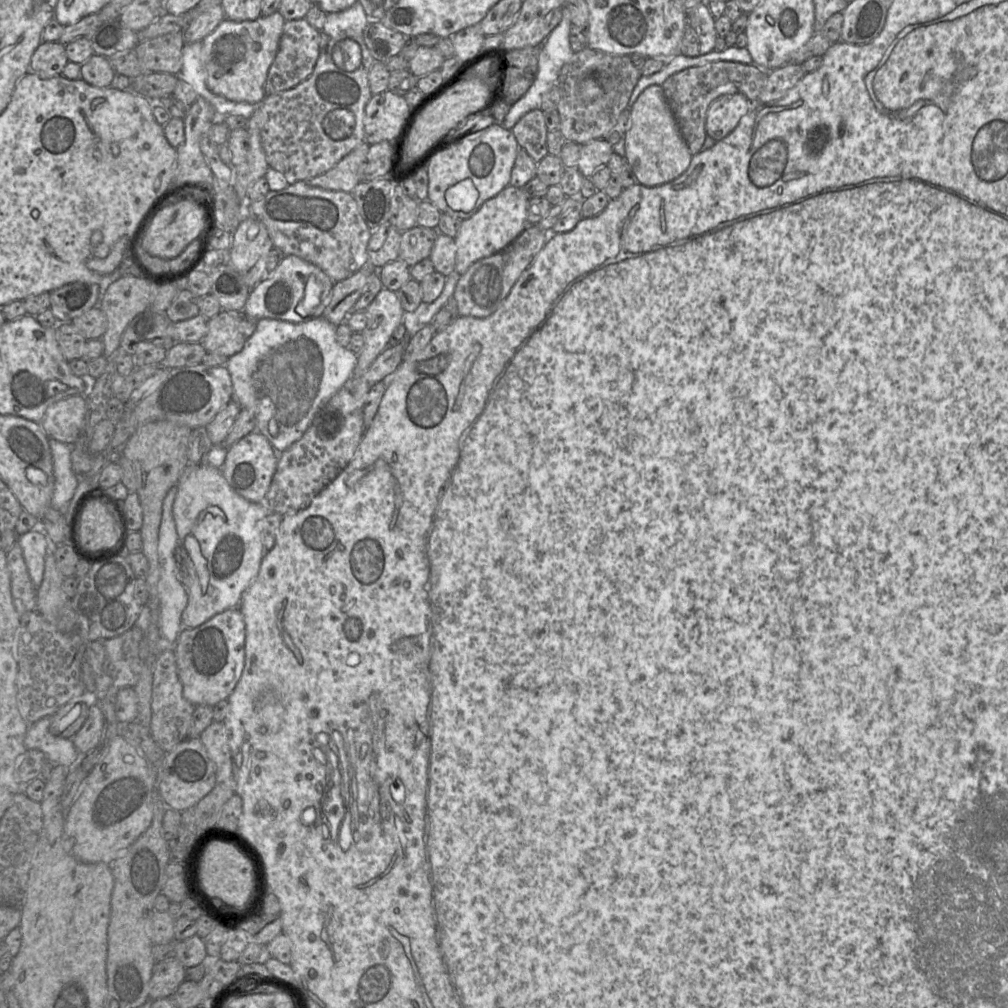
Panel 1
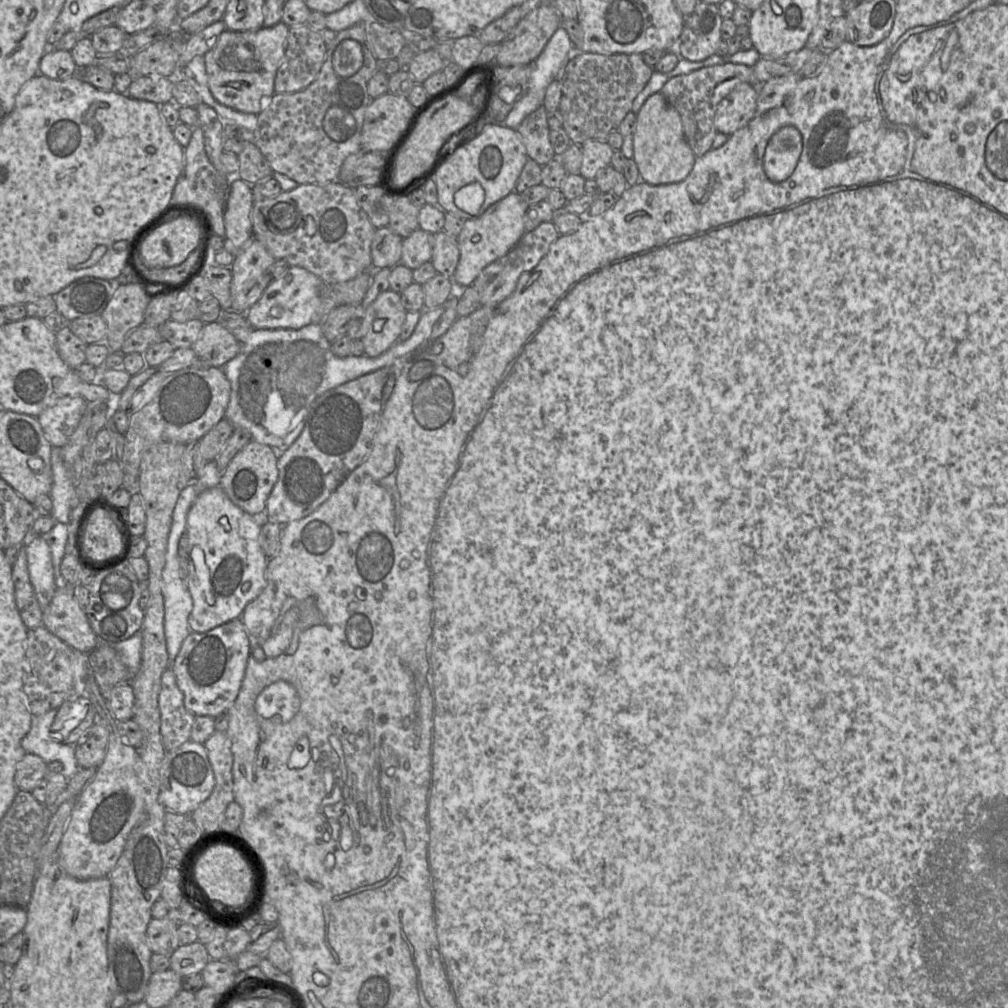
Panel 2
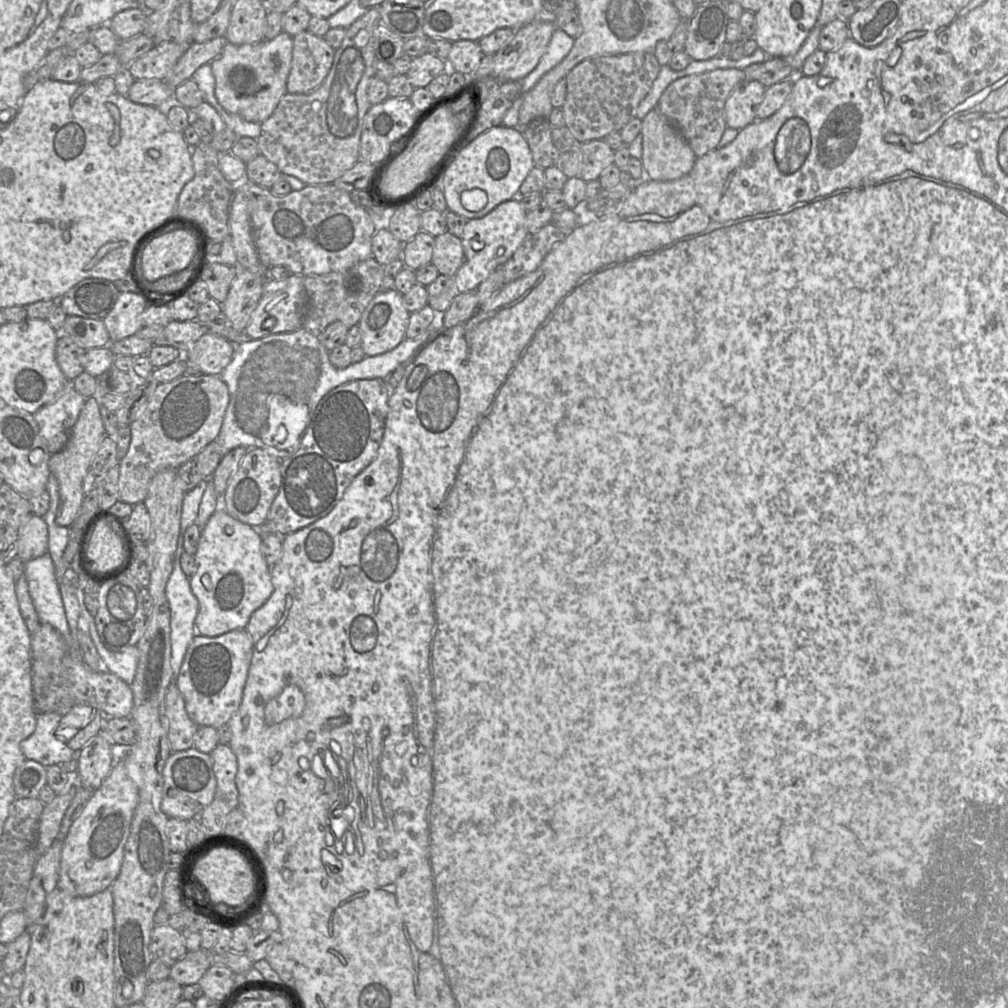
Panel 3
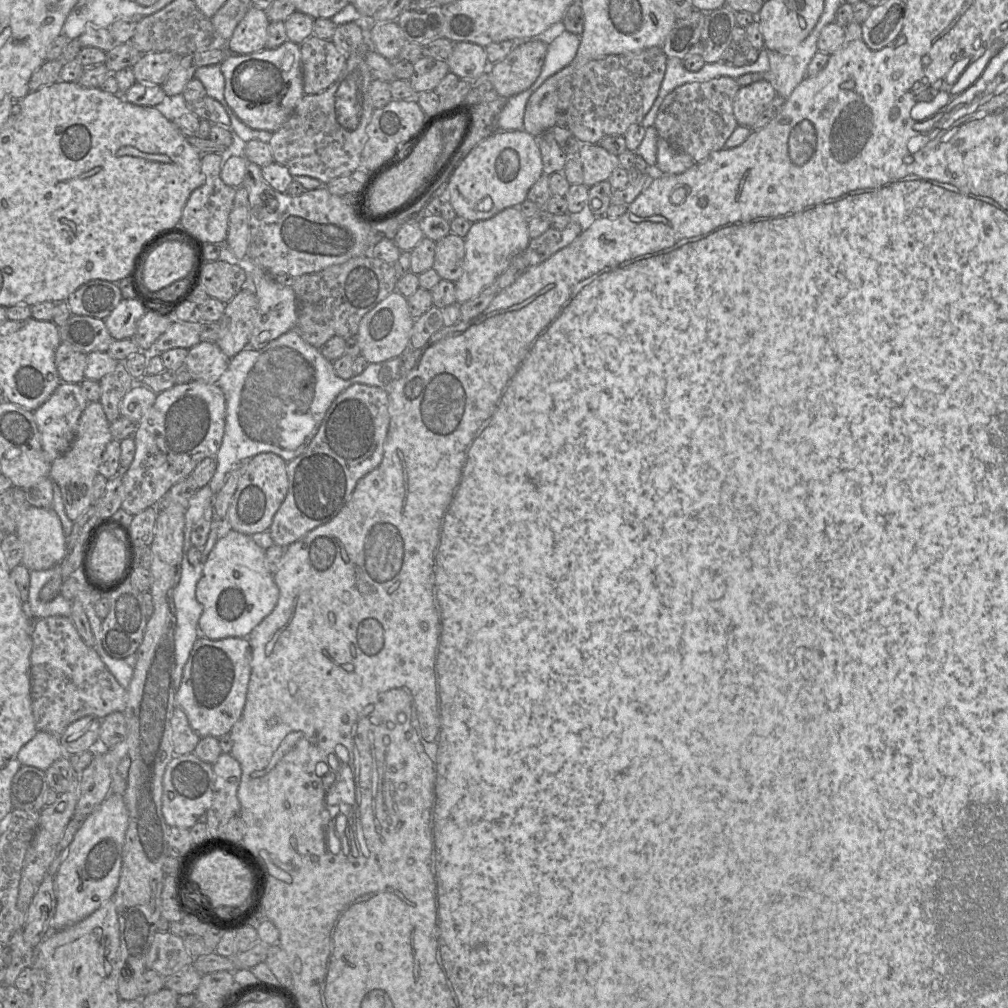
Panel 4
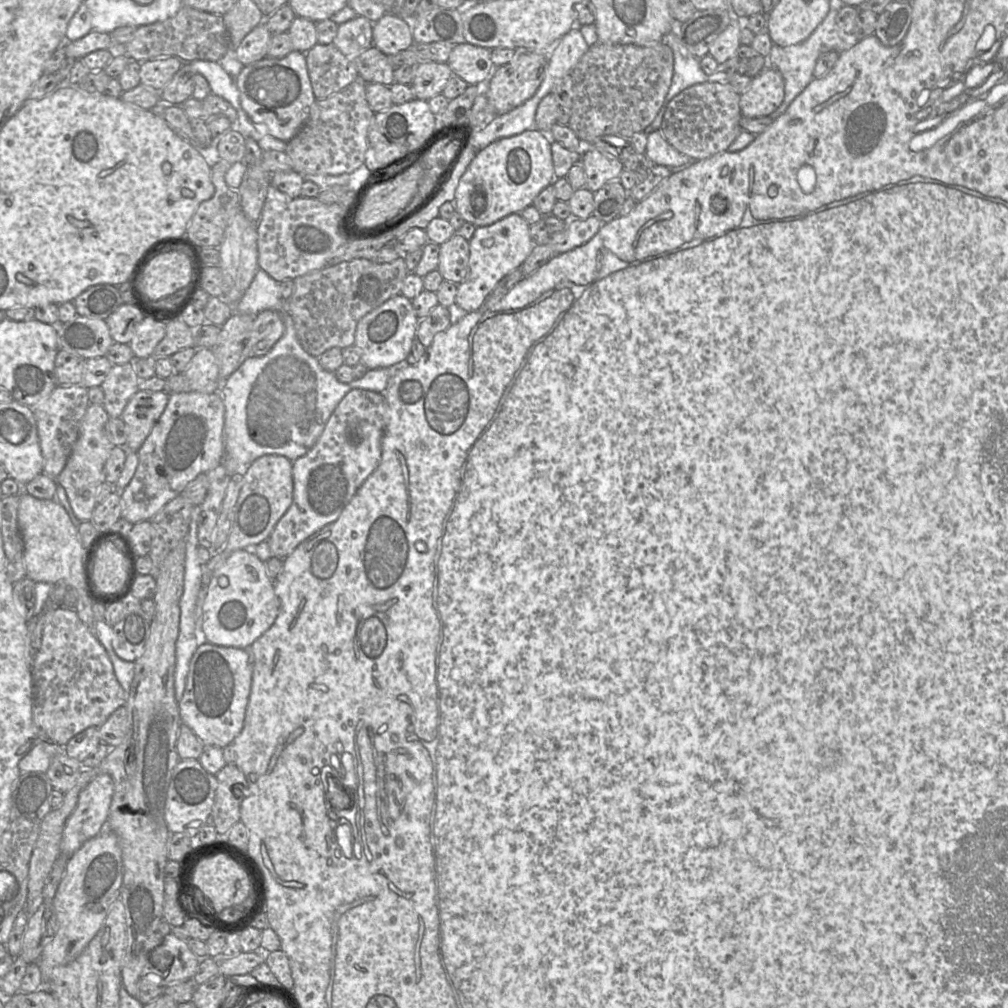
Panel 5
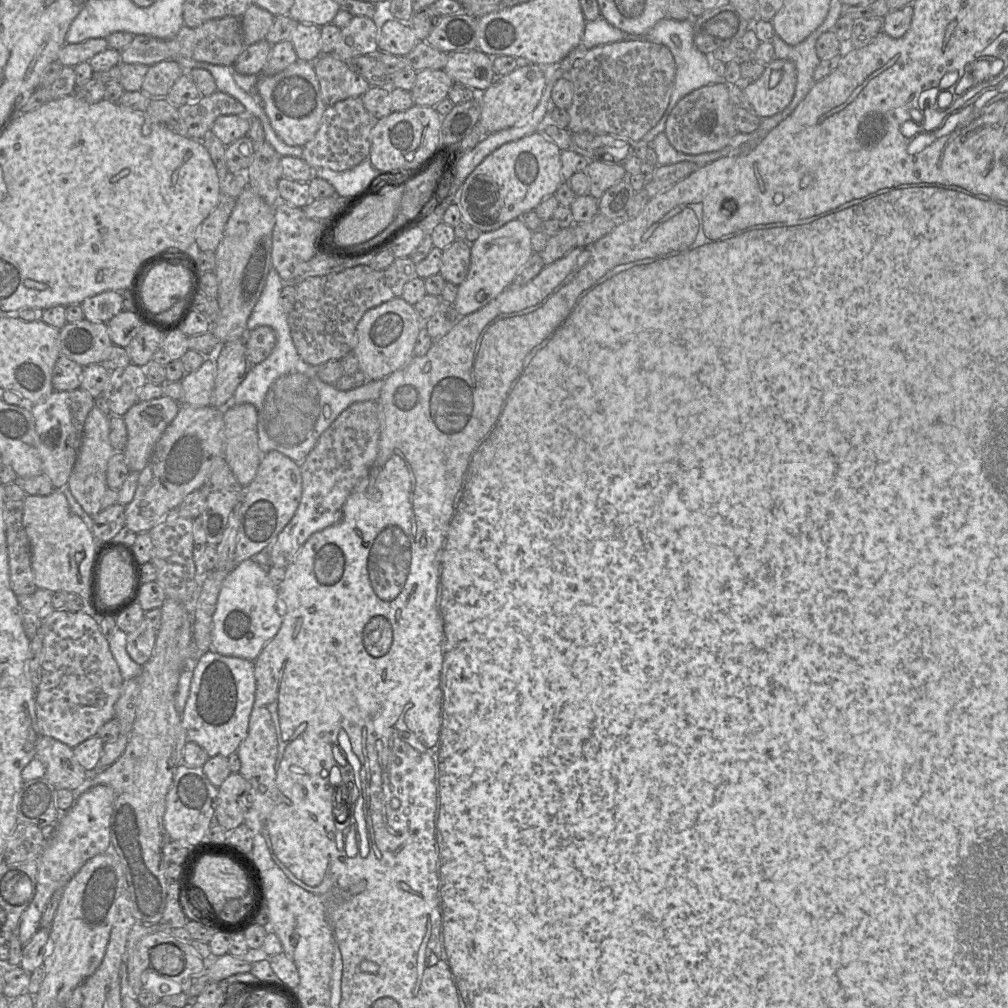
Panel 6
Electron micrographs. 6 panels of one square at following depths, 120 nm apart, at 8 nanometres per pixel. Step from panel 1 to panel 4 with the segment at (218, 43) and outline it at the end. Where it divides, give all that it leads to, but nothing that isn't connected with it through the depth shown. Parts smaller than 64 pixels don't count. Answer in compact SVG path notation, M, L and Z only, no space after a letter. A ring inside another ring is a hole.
M285 41L275 49L246 55L228 54L220 64L225 78L225 100L235 115L252 129L277 131L305 95L298 44Z

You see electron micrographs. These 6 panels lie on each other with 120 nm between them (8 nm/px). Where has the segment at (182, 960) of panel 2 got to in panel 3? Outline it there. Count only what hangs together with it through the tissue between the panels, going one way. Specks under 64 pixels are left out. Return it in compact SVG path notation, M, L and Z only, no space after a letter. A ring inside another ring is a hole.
M202 948L188 951L170 967L169 978L181 986L198 983L210 967L210 953Z

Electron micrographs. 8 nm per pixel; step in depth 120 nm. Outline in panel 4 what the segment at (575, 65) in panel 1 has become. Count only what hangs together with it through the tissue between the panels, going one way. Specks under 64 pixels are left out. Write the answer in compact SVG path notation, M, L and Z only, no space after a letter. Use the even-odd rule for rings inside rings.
M651 47L635 53L609 55L591 60L571 77L573 96L566 111L567 128L581 144L597 144L607 135L624 135L634 124L641 124L652 107L661 87L667 56L662 47Z

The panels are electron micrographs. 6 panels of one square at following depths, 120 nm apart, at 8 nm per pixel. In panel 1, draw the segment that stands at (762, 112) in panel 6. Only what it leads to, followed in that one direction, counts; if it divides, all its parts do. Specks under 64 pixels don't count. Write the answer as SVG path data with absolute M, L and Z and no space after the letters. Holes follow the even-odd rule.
M740 93L717 98L707 110L705 124L707 136L720 141L729 135L755 103Z

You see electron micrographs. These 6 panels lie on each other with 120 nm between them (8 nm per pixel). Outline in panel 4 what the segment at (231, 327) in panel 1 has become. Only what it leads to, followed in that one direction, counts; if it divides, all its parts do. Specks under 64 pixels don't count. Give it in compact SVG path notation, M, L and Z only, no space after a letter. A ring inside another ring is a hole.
M201 341L188 350L184 365L192 380L217 384L230 359L216 342Z

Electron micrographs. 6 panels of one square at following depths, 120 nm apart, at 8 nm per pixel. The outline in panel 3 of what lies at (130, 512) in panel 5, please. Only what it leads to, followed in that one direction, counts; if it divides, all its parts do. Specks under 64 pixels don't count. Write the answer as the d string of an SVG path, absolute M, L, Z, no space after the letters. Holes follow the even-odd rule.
M183 375L159 383L147 406L130 424L129 449L119 462L120 500L131 505L144 502L150 482L157 473L168 468L178 469L216 440L229 401L228 386L218 375Z

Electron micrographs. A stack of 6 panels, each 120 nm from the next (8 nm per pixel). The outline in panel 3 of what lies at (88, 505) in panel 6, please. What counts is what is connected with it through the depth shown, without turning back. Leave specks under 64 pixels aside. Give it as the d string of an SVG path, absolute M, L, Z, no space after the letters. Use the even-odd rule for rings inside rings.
M89 397L86 399L78 420L72 429L68 443L61 451L51 454L48 463L50 472L56 477L59 486L60 498L55 519L58 525L70 527L75 521L85 495L83 489L84 479L105 435L100 404L96 398Z

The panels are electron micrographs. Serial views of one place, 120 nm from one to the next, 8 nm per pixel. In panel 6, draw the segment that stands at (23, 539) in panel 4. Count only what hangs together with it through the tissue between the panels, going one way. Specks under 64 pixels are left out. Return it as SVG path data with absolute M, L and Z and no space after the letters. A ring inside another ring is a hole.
M59 490L47 496L23 498L22 522L31 549L31 567L37 588L75 593L86 600L99 547L91 529L77 516Z

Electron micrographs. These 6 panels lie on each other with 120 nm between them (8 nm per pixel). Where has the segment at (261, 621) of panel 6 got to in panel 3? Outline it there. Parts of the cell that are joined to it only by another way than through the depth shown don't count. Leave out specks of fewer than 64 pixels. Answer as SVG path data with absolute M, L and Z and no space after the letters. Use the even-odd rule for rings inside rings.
M216 510L202 529L194 556L197 570L190 578L192 592L199 602L195 625L201 635L216 637L235 629L246 629L252 613L271 597L274 586L270 567L261 552L261 542L259 529L233 518L226 510Z

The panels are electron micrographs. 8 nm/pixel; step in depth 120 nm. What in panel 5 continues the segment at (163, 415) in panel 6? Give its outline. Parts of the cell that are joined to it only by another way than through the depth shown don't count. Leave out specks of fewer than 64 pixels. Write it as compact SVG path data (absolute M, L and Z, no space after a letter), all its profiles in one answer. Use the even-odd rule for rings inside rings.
M138 390L130 398L121 415L127 427L127 452L139 450L163 413L168 399L166 392L150 390Z

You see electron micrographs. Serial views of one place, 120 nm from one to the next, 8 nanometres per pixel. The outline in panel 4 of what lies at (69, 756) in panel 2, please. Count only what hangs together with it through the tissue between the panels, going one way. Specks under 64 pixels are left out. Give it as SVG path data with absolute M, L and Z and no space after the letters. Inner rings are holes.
M38 730L18 752L18 761L21 766L33 766L43 772L63 757L66 757L66 754L59 737Z

